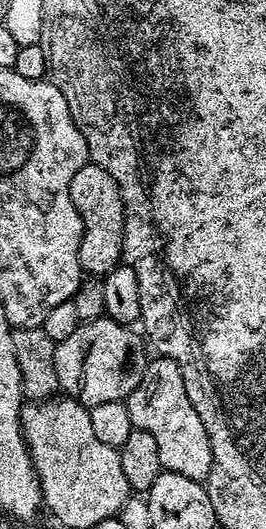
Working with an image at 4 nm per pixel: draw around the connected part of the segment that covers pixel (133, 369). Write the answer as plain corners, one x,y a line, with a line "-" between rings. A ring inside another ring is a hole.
108,318
82,322
75,334
57,341
55,374
58,385
88,409
99,406
99,402
125,400
131,390
139,386
139,378
143,378
147,363
146,341
133,331
130,325

